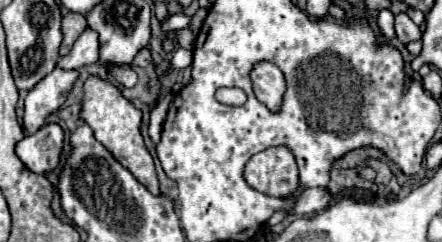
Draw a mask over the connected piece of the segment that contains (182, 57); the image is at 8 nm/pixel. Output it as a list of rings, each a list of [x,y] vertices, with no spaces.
[[[178,47],[178,49],[174,51],[170,63],[172,63],[172,69],[184,69],[184,67],[188,67],[188,65],[192,63],[192,53],[190,53],[188,49]]]

